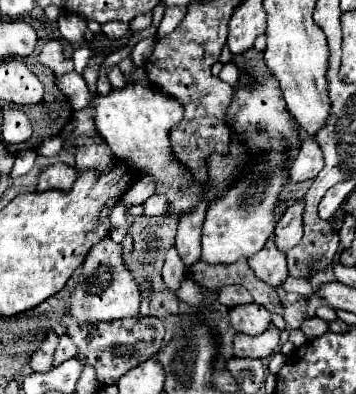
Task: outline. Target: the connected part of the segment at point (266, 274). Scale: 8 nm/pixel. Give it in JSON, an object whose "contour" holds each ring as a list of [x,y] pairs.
{"contour":[[[269,236],[265,246],[257,254],[253,254],[253,258],[249,258],[247,262],[249,262],[249,268],[255,272],[257,278],[261,278],[263,282],[267,282],[275,288],[279,284],[283,284],[283,280],[287,278],[285,254],[277,250],[273,236]]]}

